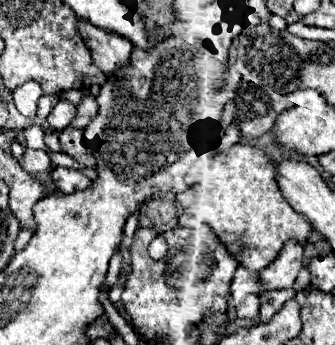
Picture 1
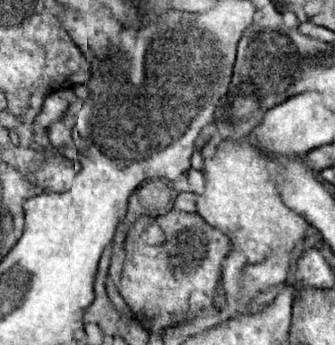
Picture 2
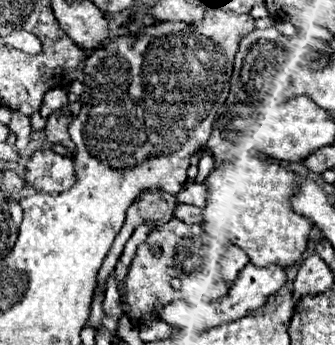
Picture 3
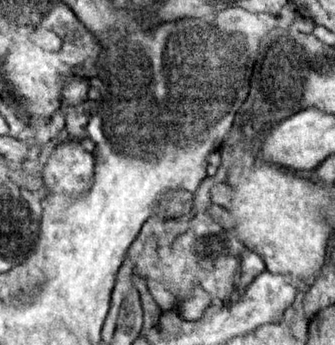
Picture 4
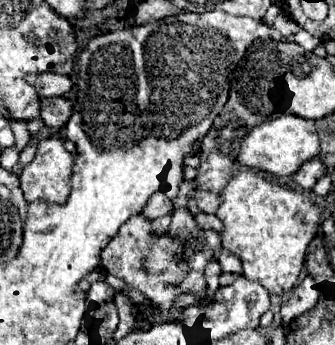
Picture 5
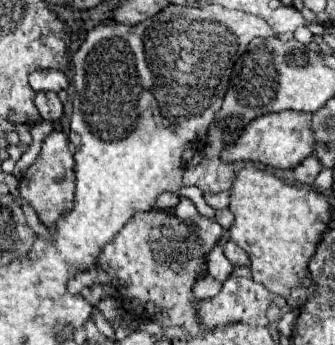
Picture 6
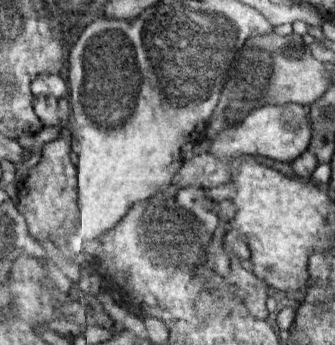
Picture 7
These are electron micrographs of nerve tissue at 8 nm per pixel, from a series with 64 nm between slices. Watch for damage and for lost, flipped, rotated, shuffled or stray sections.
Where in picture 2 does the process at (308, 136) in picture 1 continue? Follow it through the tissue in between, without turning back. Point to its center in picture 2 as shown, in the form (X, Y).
(303, 123)

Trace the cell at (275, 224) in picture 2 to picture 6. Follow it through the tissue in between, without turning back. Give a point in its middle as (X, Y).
(279, 225)

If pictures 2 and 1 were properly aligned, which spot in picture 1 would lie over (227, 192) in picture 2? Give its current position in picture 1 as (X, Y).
(235, 198)

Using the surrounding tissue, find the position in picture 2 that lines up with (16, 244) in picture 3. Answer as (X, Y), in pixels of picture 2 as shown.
(17, 246)

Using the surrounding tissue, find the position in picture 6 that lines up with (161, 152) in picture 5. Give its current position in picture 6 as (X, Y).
(163, 148)

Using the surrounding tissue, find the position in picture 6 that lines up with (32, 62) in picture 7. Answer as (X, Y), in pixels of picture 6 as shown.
(31, 54)

